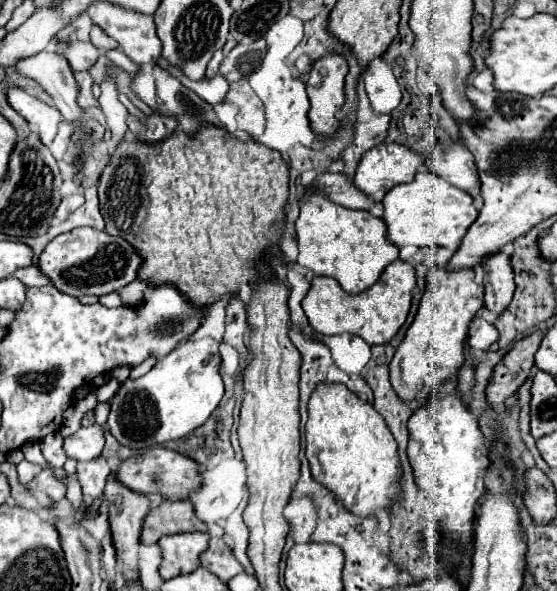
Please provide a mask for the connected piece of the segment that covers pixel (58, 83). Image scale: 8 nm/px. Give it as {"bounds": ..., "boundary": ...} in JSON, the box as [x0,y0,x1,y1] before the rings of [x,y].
{"bounds":[16,51,82,121],"boundary":[[[42,51],[40,55],[22,59],[16,69],[32,77],[42,89],[46,89],[52,97],[60,113],[72,121],[82,115],[82,109],[76,103],[78,95],[78,85],[72,75],[72,69],[68,67],[68,61],[52,51]]]}

